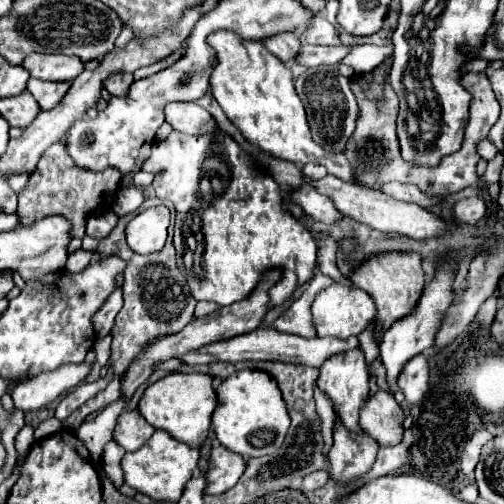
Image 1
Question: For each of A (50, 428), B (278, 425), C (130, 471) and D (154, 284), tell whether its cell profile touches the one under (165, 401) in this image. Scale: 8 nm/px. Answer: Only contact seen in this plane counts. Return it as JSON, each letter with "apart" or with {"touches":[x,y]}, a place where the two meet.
{"A":"apart","B":{"touches":[213,412]},"C":{"touches":[178,439]},"D":"apart"}

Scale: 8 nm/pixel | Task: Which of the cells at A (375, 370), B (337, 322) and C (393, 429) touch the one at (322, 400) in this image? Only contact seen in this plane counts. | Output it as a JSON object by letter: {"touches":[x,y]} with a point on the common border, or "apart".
{"A":"apart","B":"apart","C":"apart"}

